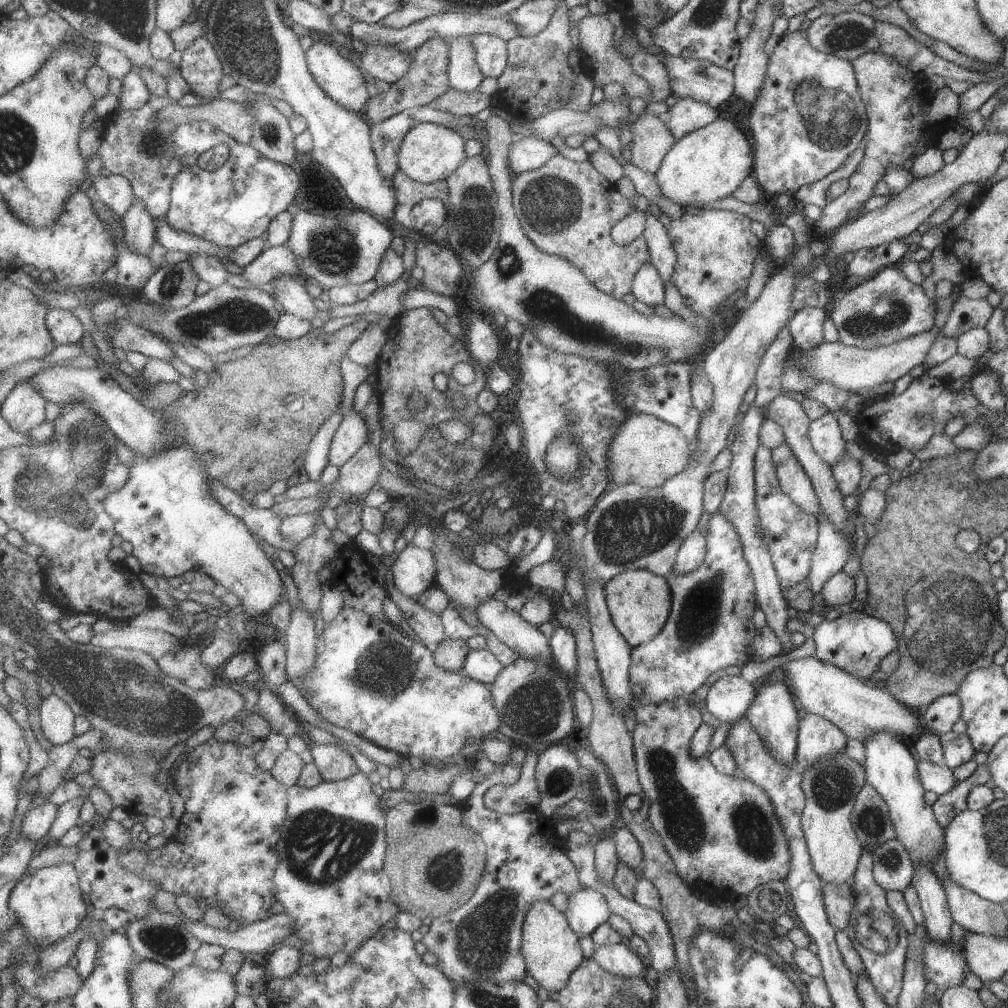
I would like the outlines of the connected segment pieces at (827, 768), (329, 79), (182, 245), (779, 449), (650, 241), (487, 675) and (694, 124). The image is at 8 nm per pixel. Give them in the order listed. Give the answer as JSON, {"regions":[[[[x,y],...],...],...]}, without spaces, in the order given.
{"regions":[[[[836,752],[836,754],[826,754],[820,756],[808,770],[802,771],[802,792],[806,796],[806,806],[802,812],[802,828],[805,834],[809,855],[812,866],[816,874],[825,880],[828,884],[844,884],[844,882],[852,882],[861,854],[864,847],[860,844],[856,831],[854,830],[851,814],[859,790],[867,782],[865,776],[865,768],[860,766],[859,762],[852,760],[848,753]]],[[[322,41],[314,43],[307,51],[307,56],[310,68],[315,73],[318,82],[320,82],[320,86],[334,100],[338,100],[348,110],[365,113],[373,97],[370,94],[370,86],[368,86],[368,80],[366,80],[366,72],[362,69],[362,66],[356,66],[352,62],[352,57],[346,58],[346,56],[342,56],[342,52],[336,46],[323,43]]],[[[159,222],[158,238],[162,246],[166,246],[168,250],[180,250],[188,254],[210,254],[210,256],[222,256],[222,258],[231,259],[232,249],[230,247],[221,247],[218,243],[206,240],[197,234],[178,230],[167,222]]],[[[784,442],[772,450],[772,462],[775,464],[782,492],[788,494],[790,500],[802,512],[814,514],[816,517],[820,516],[816,491],[788,443]]],[[[650,209],[644,212],[644,216],[646,216],[646,228],[642,235],[647,242],[648,252],[652,258],[651,263],[658,269],[666,285],[674,276],[676,251],[662,222],[652,214]]],[[[489,648],[472,649],[468,660],[466,660],[466,666],[461,672],[491,686],[500,678],[500,674],[506,668],[508,668],[508,665],[504,664]]],[[[688,97],[678,99],[668,113],[669,120],[665,123],[676,140],[720,119],[717,108]]]]}

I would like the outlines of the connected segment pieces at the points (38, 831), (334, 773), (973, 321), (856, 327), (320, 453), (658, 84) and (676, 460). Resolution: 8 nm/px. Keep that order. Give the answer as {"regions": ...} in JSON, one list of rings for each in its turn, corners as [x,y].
{"regions":[[[[50,801],[30,808],[24,815],[21,838],[30,838],[34,842],[44,843],[50,835],[60,814],[60,807]]],[[[329,741],[327,744],[312,744],[310,749],[326,781],[346,780],[360,772],[356,758],[344,746],[336,746]]],[[[961,295],[953,304],[952,314],[942,328],[942,334],[946,338],[952,338],[960,336],[972,328],[984,327],[994,310],[995,308],[987,299],[970,299]]],[[[898,265],[886,267],[866,278],[866,282],[856,285],[856,287],[847,290],[843,298],[834,302],[830,317],[839,334],[839,341],[844,346],[851,346],[861,349],[875,349],[878,347],[888,346],[892,343],[900,342],[910,336],[928,332],[934,327],[934,316],[936,316],[936,302],[924,294],[922,285],[914,284],[908,280]]],[[[342,408],[334,414],[332,420],[328,420],[322,427],[319,434],[312,441],[312,446],[308,452],[308,464],[306,470],[313,481],[320,481],[323,472],[331,464],[331,448],[338,430],[344,422],[345,416]]],[[[642,50],[636,52],[631,59],[636,74],[649,84],[652,101],[664,102],[671,95],[671,90],[668,71],[662,66],[662,62],[653,54]]],[[[630,410],[628,418],[620,426],[620,432],[612,438],[611,456],[612,456],[612,480],[616,485],[636,483],[644,488],[660,488],[664,483],[687,467],[691,458],[692,448],[686,440],[686,436],[672,424],[668,424],[646,413],[638,413]]]]}

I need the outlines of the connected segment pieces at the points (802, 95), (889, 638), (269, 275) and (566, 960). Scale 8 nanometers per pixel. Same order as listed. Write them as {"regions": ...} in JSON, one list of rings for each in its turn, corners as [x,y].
{"regions":[[[[799,29],[782,37],[769,57],[766,78],[752,105],[749,121],[756,180],[763,190],[777,196],[793,196],[801,186],[814,184],[840,168],[842,162],[859,148],[858,144],[868,130],[867,110],[851,61],[818,52],[808,44],[805,31]]],[[[864,611],[842,613],[833,621],[821,622],[815,628],[813,638],[816,643],[816,658],[831,664],[858,680],[872,682],[873,674],[878,672],[877,665],[891,652],[896,651],[898,640],[888,622],[868,616]]],[[[286,245],[269,246],[262,256],[244,268],[243,276],[254,287],[271,284],[282,276],[298,275],[300,260],[296,258],[292,248]]],[[[548,900],[536,902],[534,908],[528,912],[524,930],[523,948],[531,975],[549,992],[561,993],[566,990],[576,968],[584,959],[580,937],[576,934],[576,929],[572,928],[568,915]]]]}

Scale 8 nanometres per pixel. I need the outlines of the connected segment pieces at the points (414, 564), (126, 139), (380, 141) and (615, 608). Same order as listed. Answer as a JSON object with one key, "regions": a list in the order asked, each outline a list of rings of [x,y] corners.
{"regions":[[[[410,544],[398,554],[394,565],[394,580],[398,589],[406,596],[419,597],[439,579],[439,564],[436,553]]],[[[150,104],[140,110],[119,111],[110,126],[104,127],[105,139],[99,152],[107,169],[114,175],[126,176],[134,184],[137,198],[144,201],[154,218],[167,215],[172,210],[174,180],[184,170],[174,140],[178,124],[162,122],[158,111]]],[[[412,111],[393,116],[373,125],[373,144],[379,156],[380,168],[386,178],[395,178],[401,170],[401,152],[406,136],[418,124]]],[[[636,569],[622,572],[606,584],[605,592],[611,619],[631,649],[656,638],[670,616],[672,592],[667,578],[649,570]]]]}

